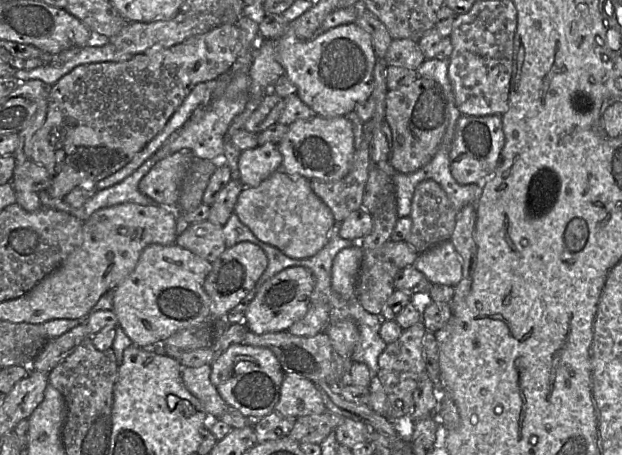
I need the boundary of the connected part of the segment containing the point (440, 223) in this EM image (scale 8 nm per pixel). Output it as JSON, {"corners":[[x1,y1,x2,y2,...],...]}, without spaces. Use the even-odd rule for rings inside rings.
{"corners":[[434,180,420,182,413,194,410,218,412,227,406,242,417,252,450,241,457,212,446,192]]}

